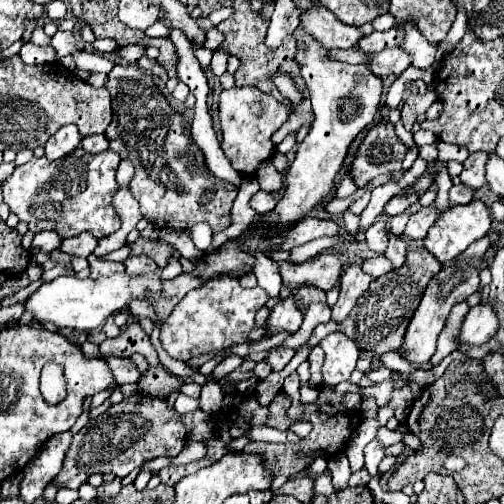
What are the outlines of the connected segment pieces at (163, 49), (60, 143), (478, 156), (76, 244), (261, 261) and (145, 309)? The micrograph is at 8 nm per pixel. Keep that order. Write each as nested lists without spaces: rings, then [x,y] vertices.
[[[157,38],[157,48],[159,48],[159,58],[157,58],[159,64],[163,64],[169,78],[177,78],[179,54],[177,54],[173,42],[169,38]]]
[[[65,124],[59,128],[59,132],[55,132],[47,144],[45,144],[45,156],[49,160],[57,160],[69,152],[73,152],[81,142],[81,134],[77,130],[75,124]]]
[[[473,152],[469,158],[463,162],[463,172],[461,172],[461,182],[471,186],[471,188],[481,188],[485,186],[485,166],[487,166],[489,154],[487,152]]]
[[[81,232],[79,236],[73,238],[65,238],[61,244],[61,250],[71,254],[71,256],[79,256],[79,258],[89,258],[93,254],[97,246],[97,238],[89,232]]]
[[[255,252],[255,258],[253,273],[257,277],[258,286],[263,288],[270,297],[279,296],[282,280],[278,264],[262,252]]]
[[[133,299],[129,305],[130,311],[139,318],[149,318],[151,321],[157,320],[153,307],[146,300]]]

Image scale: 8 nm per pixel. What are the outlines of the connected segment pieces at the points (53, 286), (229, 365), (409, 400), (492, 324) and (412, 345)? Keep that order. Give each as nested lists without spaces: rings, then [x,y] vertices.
[[[159,272],[145,274],[145,276],[129,276],[129,274],[115,274],[109,278],[85,278],[79,280],[77,276],[59,276],[51,282],[43,282],[25,302],[25,312],[33,314],[33,320],[41,324],[55,324],[55,326],[67,326],[77,328],[83,332],[91,332],[99,326],[103,326],[105,318],[113,312],[119,312],[123,306],[129,304],[131,298],[145,298],[147,292],[153,292],[153,300],[159,298],[161,290],[161,276]]]
[[[229,354],[229,356],[225,356],[225,358],[221,360],[221,364],[217,364],[217,366],[215,366],[215,370],[213,370],[213,376],[215,376],[217,380],[221,380],[225,374],[229,374],[229,372],[237,370],[237,368],[239,368],[243,362],[245,362],[245,358],[243,358],[243,356]]]
[[[405,384],[403,388],[393,388],[391,400],[389,400],[387,406],[393,408],[395,418],[397,418],[399,422],[403,422],[403,420],[407,418],[407,412],[409,412],[411,404],[413,404],[413,392],[411,392],[409,384]]]
[[[483,300],[481,304],[473,306],[467,316],[461,322],[459,328],[459,336],[457,336],[457,348],[461,344],[469,344],[469,346],[481,346],[485,344],[489,338],[495,336],[499,328],[499,320],[491,308],[491,304],[487,300]]]
[[[463,258],[463,260],[453,260],[451,266],[445,266],[437,276],[433,276],[433,280],[429,282],[417,312],[413,314],[407,330],[405,330],[405,340],[399,348],[401,356],[417,366],[423,366],[425,362],[429,362],[429,358],[435,352],[435,344],[437,344],[437,336],[445,326],[445,318],[451,310],[453,304],[465,300],[469,294],[473,294],[479,288],[479,270],[485,268],[483,258]]]

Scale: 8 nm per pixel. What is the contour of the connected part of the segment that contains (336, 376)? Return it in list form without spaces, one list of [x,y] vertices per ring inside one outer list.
[[[333,332],[325,336],[319,346],[325,352],[325,362],[323,362],[323,384],[325,386],[335,386],[343,380],[349,380],[351,372],[355,370],[357,358],[359,358],[359,348],[345,336],[343,332]]]

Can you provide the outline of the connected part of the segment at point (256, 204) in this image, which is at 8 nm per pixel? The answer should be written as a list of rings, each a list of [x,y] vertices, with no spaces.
[[[259,190],[259,192],[251,198],[251,208],[257,210],[257,214],[273,210],[275,204],[277,204],[277,202],[275,202],[273,194],[271,194],[271,192],[265,192],[265,190]]]

